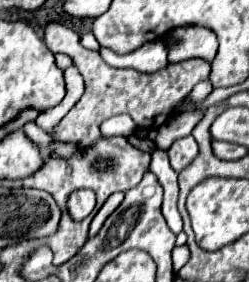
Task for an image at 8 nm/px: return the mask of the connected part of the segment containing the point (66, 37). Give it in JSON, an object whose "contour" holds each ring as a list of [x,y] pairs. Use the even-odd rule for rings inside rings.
{"contour":[[[50,23],[46,27],[46,45],[50,51],[68,51],[68,57],[72,57],[73,65],[84,78],[82,99],[70,109],[70,113],[62,119],[60,127],[56,127],[56,131],[52,135],[58,141],[76,143],[78,151],[68,161],[46,157],[44,167],[36,175],[22,179],[20,185],[48,191],[60,205],[60,209],[62,209],[60,229],[56,235],[46,237],[42,243],[46,243],[52,249],[54,265],[62,265],[82,249],[82,245],[88,239],[88,225],[94,217],[94,213],[92,213],[82,221],[70,219],[68,207],[66,207],[68,195],[78,189],[92,189],[98,195],[98,199],[102,199],[98,203],[104,203],[104,199],[108,199],[112,193],[128,191],[128,189],[136,187],[150,167],[150,153],[144,153],[144,151],[132,147],[126,141],[126,137],[102,139],[100,123],[112,115],[126,113],[131,116],[138,128],[158,128],[172,116],[180,99],[186,97],[192,91],[192,87],[210,73],[210,63],[200,63],[200,59],[192,59],[188,63],[168,65],[166,69],[152,73],[152,75],[144,75],[144,73],[138,73],[132,69],[114,69],[102,61],[100,53],[84,49],[80,45],[78,33],[74,29],[64,27],[60,23]],[[96,161],[114,161],[114,167],[108,171],[100,171],[100,169],[94,169]]]}

